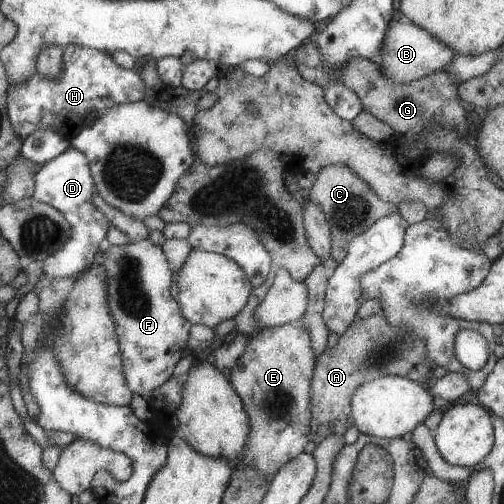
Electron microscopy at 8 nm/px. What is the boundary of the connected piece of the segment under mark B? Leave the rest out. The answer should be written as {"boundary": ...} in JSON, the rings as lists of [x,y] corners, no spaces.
{"boundary":[[[397,21],[390,25],[382,42],[382,53],[377,54],[377,58],[373,61],[379,66],[379,70],[383,70],[387,78],[391,78],[394,82],[407,83],[444,70],[445,66],[450,65],[457,57],[458,53],[451,50],[451,46],[435,38],[427,30],[412,23],[403,24]]]}

